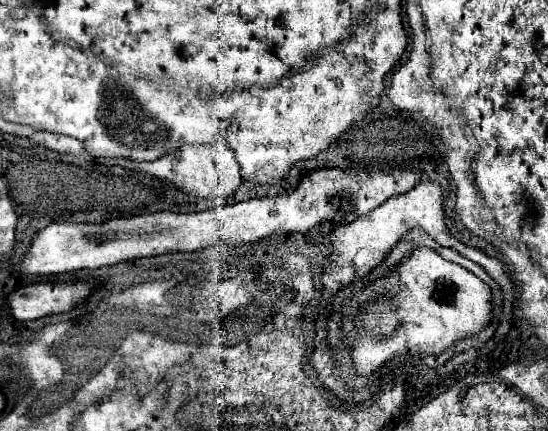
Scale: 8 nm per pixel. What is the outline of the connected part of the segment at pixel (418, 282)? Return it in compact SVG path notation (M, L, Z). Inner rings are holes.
M407 254L387 278L375 282L373 290L379 292L379 286L383 286L383 292L391 294L395 314L403 326L395 338L383 342L371 342L365 334L357 336L355 330L345 332L341 328L341 340L347 348L351 348L351 360L357 376L369 376L397 356L441 354L455 342L479 334L493 318L491 288L469 270L443 260L439 254Z

